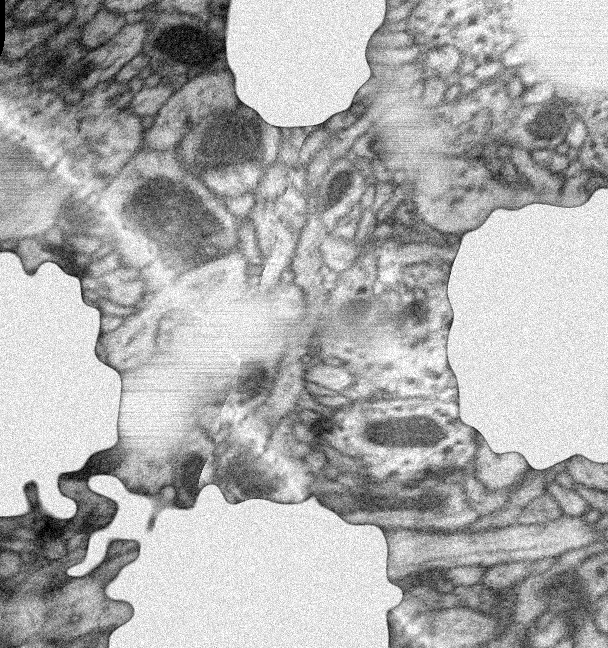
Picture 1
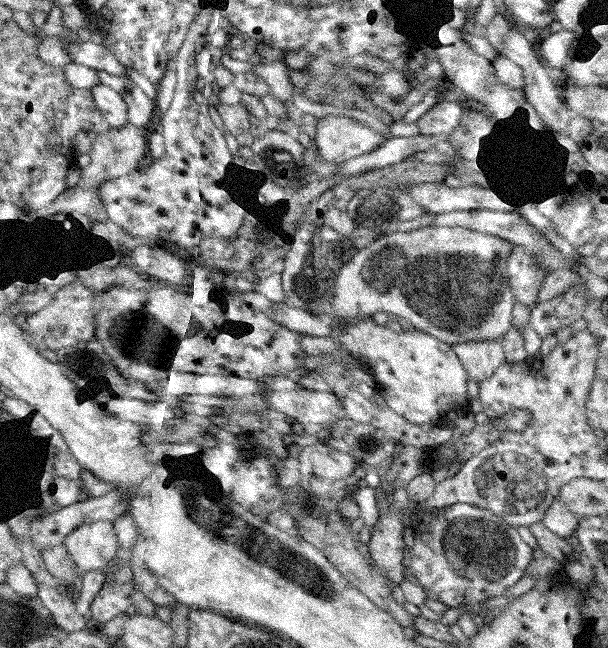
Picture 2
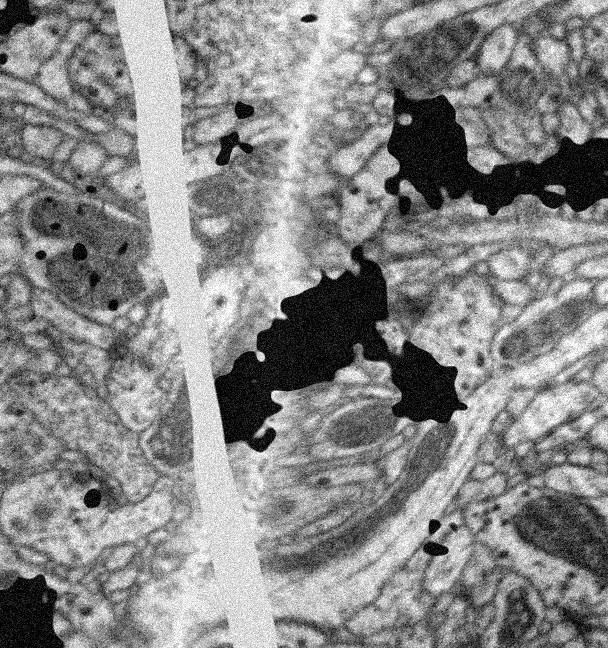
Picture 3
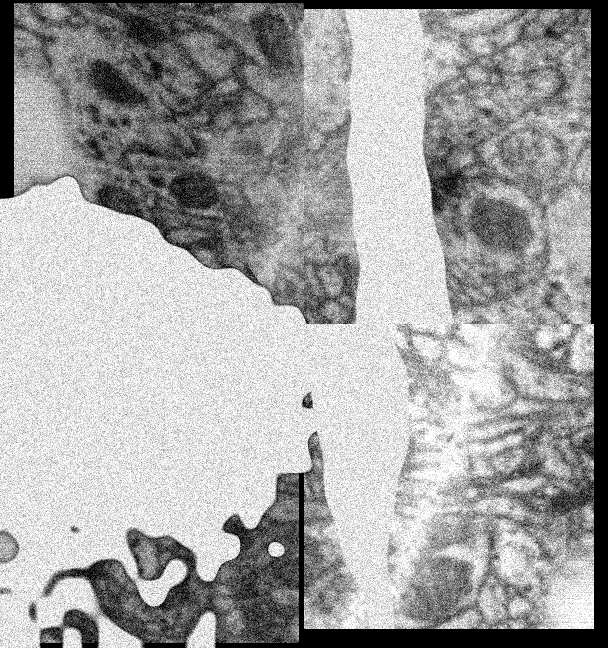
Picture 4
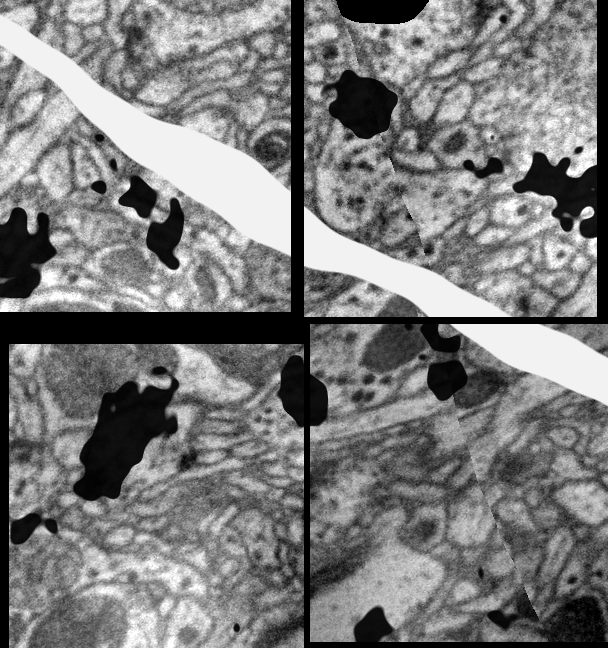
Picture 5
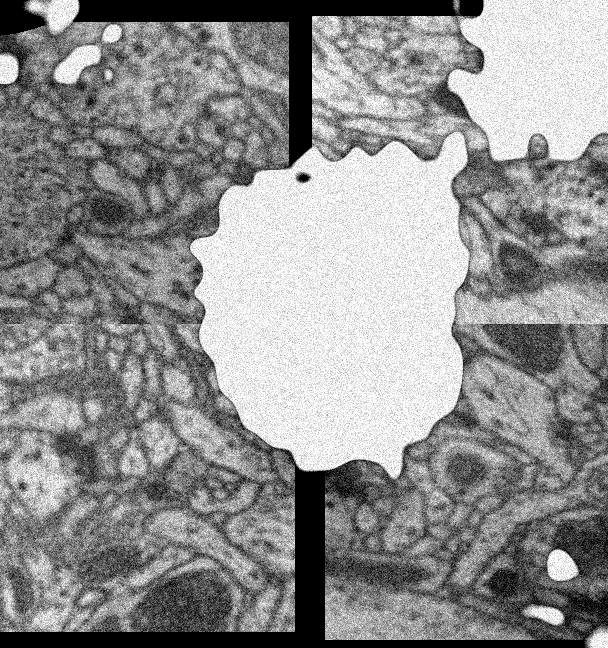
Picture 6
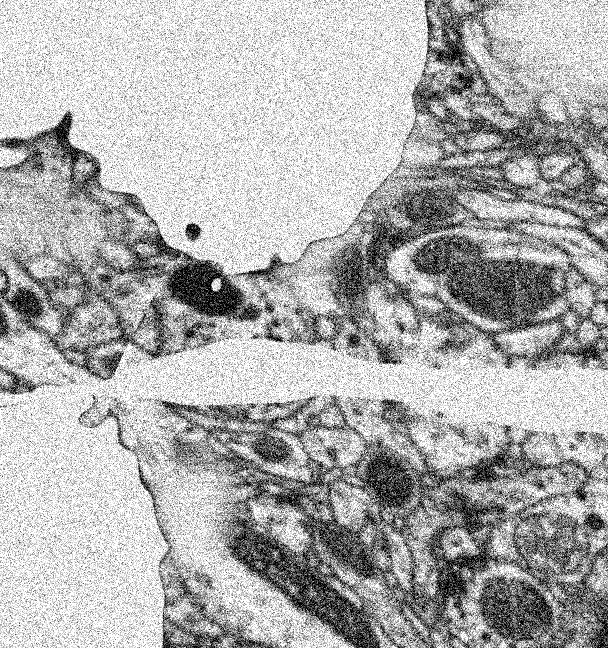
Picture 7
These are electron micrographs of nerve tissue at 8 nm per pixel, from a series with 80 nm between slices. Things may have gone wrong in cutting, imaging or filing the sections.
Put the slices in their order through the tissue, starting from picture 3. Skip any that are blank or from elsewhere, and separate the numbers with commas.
3, 4, 7, 2, 5, 6, 1

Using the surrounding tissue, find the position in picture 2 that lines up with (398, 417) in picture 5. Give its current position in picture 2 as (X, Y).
(154, 417)

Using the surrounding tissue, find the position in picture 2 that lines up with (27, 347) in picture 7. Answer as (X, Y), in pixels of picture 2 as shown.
(1, 341)

